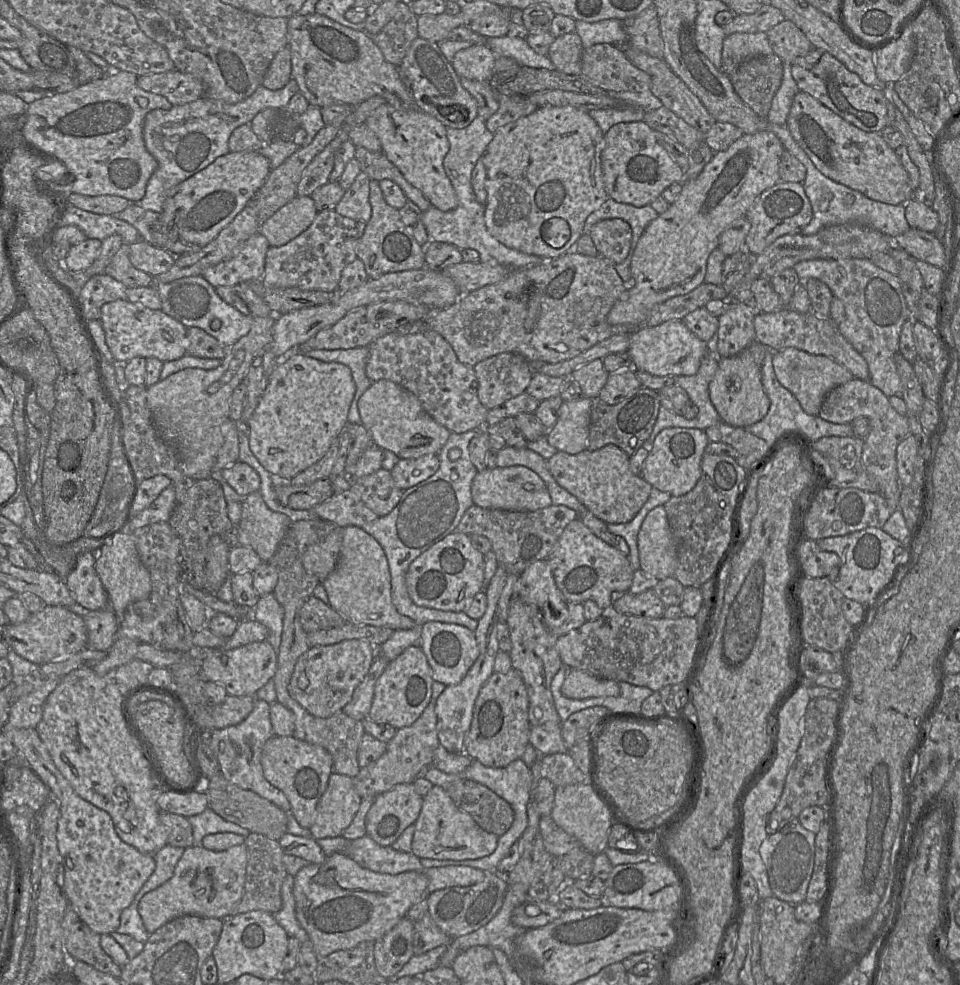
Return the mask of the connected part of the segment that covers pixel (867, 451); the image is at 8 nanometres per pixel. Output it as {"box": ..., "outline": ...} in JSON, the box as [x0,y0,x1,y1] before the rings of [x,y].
{"box":[818,378,910,509],"outline":[[[853,378],[832,389],[825,397],[818,416],[836,424],[851,424],[859,417],[870,420],[870,431],[863,439],[862,464],[867,474],[876,482],[879,493],[888,505],[897,509],[902,485],[896,465],[896,448],[910,434],[907,416],[899,414],[889,403],[888,397],[869,381]]]}

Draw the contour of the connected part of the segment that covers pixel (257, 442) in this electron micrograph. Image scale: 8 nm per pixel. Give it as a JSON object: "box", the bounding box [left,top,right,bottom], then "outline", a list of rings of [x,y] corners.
{"box":[245,351,356,482],"outline":[[[294,351],[278,361],[268,374],[266,389],[245,426],[249,446],[260,464],[277,482],[289,482],[298,473],[319,461],[348,424],[348,412],[356,391],[349,367],[322,362]]]}

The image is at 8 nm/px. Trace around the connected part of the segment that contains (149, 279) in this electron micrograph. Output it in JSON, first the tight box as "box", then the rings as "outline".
{"box":[103,244,154,288],"outline":[[[122,244],[103,274],[109,275],[123,283],[127,288],[147,287],[153,285],[154,277],[136,269],[129,258],[130,245]]]}

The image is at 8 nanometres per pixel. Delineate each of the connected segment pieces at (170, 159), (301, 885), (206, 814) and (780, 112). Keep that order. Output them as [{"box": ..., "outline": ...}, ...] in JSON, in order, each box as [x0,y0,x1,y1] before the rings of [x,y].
[{"box":[137,78,298,213],"outline":[[[291,78],[279,90],[260,86],[251,96],[236,104],[202,97],[187,104],[175,105],[169,110],[150,111],[144,120],[143,139],[158,165],[147,182],[145,195],[137,203],[146,210],[161,213],[171,189],[230,152],[228,140],[237,127],[250,124],[255,115],[266,108],[286,110],[290,99],[298,91],[297,83]]]},{"box":[295,853,427,960],"outline":[[[335,853],[322,863],[310,863],[295,875],[296,918],[309,935],[319,960],[362,942],[381,939],[407,917],[411,907],[427,898],[427,887],[425,871],[381,874],[363,868],[345,853]]]},{"box":[187,807,251,846],"outline":[[[209,807],[202,813],[187,819],[192,826],[194,846],[201,846],[202,839],[209,834],[230,832],[246,838],[251,833],[245,828],[223,820]]]},{"box":[767,62,799,125],"outline":[[[783,62],[783,77],[781,85],[776,92],[767,120],[776,125],[785,125],[789,115],[794,96],[798,93],[799,88],[791,74],[791,64]]]}]

